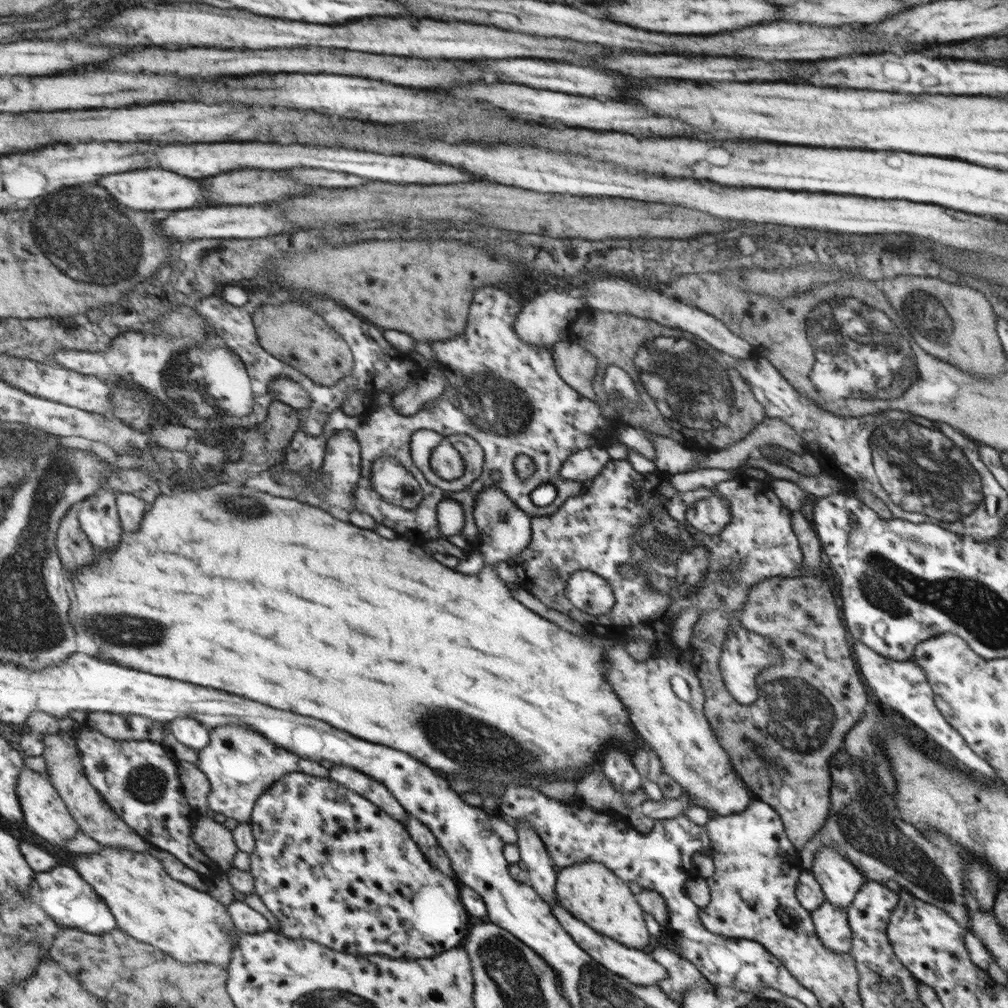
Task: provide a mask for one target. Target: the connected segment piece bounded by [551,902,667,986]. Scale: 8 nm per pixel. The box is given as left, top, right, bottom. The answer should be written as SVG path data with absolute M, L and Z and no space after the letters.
M555 902L551 910L553 911L553 916L561 922L562 927L574 939L575 944L585 950L587 954L590 954L591 958L599 964L602 964L603 968L607 968L613 973L618 973L619 976L626 977L631 984L638 984L639 986L657 985L660 980L663 980L667 976L666 968L663 968L663 965L647 956L646 952L626 948L625 945L619 944L619 942L613 940L611 937L603 936L597 930L585 926L583 922L575 920L573 916L569 916L569 912L563 910L557 902Z

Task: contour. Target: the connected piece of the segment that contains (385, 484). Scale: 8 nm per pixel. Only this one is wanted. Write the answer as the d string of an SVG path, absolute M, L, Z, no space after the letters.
M393 455L379 457L373 465L372 487L389 504L415 510L421 500L421 489L413 474Z

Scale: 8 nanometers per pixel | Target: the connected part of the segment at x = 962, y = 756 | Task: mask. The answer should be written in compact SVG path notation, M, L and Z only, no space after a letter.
M855 641L855 660L858 660L859 668L862 671L863 680L866 681L867 688L871 688L874 702L877 705L887 705L899 712L906 720L911 721L918 730L927 732L939 746L947 748L947 752L954 756L977 774L985 778L995 778L995 771L985 760L979 758L959 736L959 733L945 722L942 714L935 708L931 687L924 677L923 671L910 659L907 661L894 661L875 654L864 644Z

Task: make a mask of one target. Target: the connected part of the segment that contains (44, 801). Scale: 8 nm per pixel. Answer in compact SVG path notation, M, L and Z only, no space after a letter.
M24 767L18 782L19 798L25 813L26 824L30 830L52 845L66 846L66 842L75 838L80 832L80 826L69 812L67 804L53 783L51 777L45 778L39 772Z

